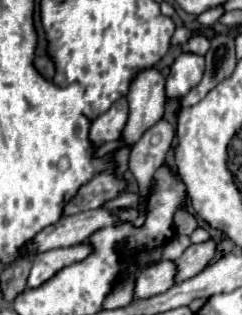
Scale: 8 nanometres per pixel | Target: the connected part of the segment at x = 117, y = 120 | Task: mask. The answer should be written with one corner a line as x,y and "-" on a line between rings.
121,98
105,114
101,114
95,122
91,122
93,124
89,128
89,140
91,140
91,144
97,148
97,146
101,146
105,142
119,140
121,130
123,130
125,122
127,122
127,112
129,112
127,100

